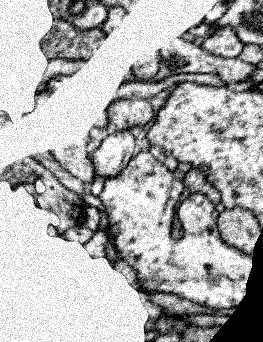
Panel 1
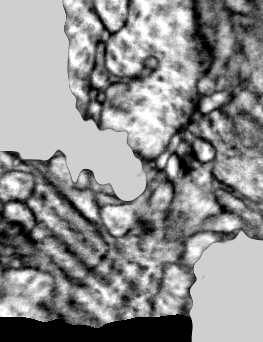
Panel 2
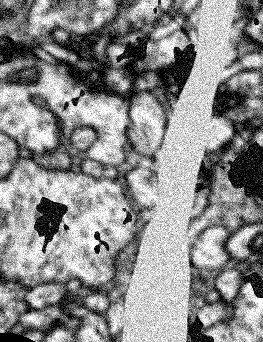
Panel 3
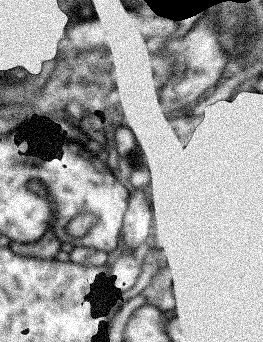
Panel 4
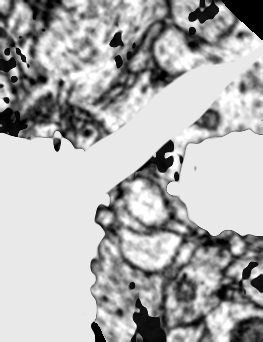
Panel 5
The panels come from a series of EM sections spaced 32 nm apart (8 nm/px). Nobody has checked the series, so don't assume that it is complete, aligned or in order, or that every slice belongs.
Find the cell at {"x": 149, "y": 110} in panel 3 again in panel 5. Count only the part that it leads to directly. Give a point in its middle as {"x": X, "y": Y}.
{"x": 145, "y": 204}

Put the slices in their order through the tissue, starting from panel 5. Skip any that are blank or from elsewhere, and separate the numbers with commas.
5, 1, 2, 4, 3

